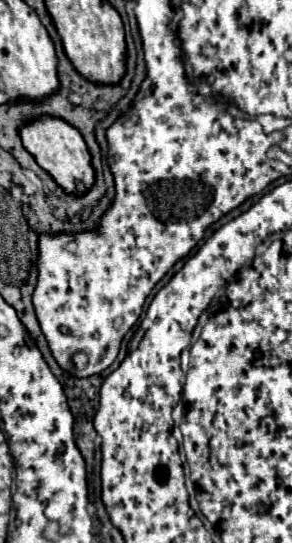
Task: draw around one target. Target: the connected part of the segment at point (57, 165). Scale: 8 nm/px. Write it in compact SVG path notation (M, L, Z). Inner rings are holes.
M42 117L38 121L32 121L32 123L26 123L22 129L20 129L20 137L22 137L22 143L26 147L28 153L34 155L36 163L52 175L52 179L56 181L56 185L68 193L68 195L74 195L76 191L76 183L84 183L86 189L90 189L96 181L96 175L94 175L94 167L92 167L92 157L90 157L90 151L80 135L80 131L76 131L74 127L68 127L68 123L64 123L62 119L48 119L48 117Z

